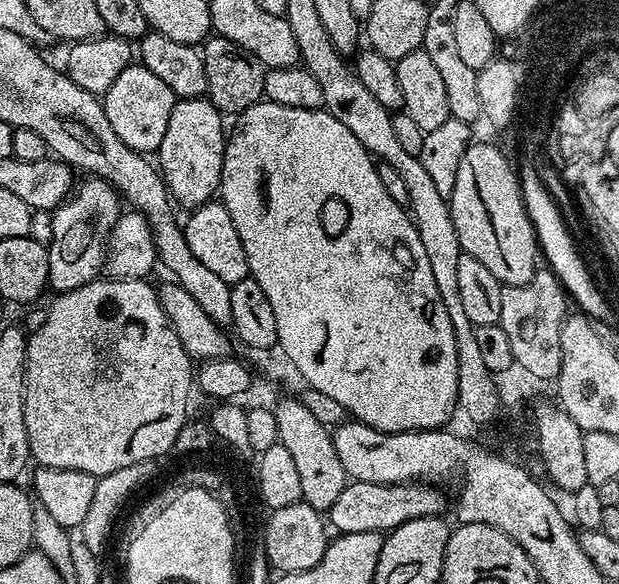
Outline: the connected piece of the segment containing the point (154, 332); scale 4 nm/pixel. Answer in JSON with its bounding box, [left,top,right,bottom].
[25,278,193,478]

